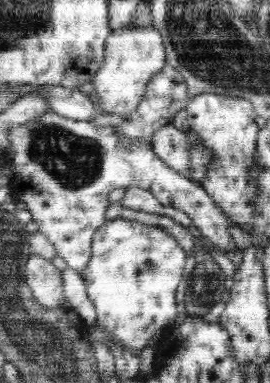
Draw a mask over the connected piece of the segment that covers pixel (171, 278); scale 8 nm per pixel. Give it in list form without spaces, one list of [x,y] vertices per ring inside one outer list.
[[[117,218],[106,221],[95,233],[91,244],[91,257],[82,277],[86,283],[87,292],[96,308],[96,323],[105,327],[118,341],[128,345],[133,350],[142,351],[149,346],[148,341],[156,332],[164,331],[181,310],[176,301],[176,292],[183,279],[183,267],[187,254],[170,234],[158,227],[146,226],[137,221]]]

